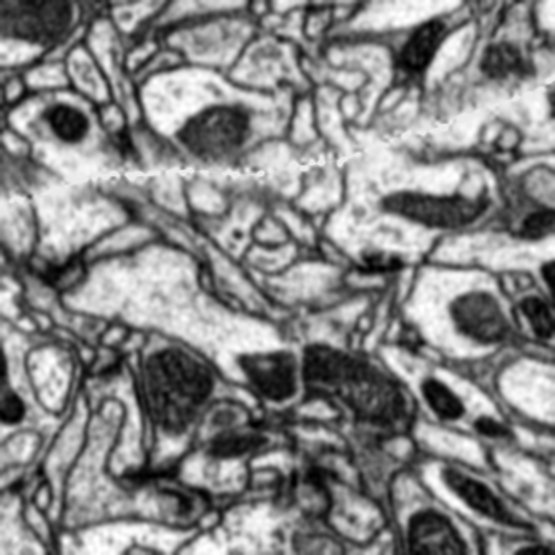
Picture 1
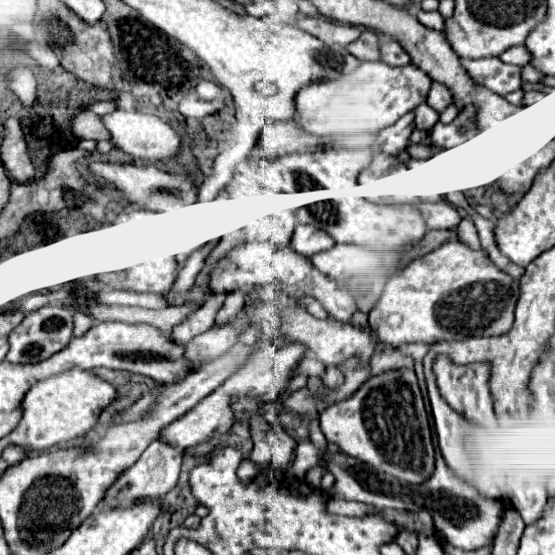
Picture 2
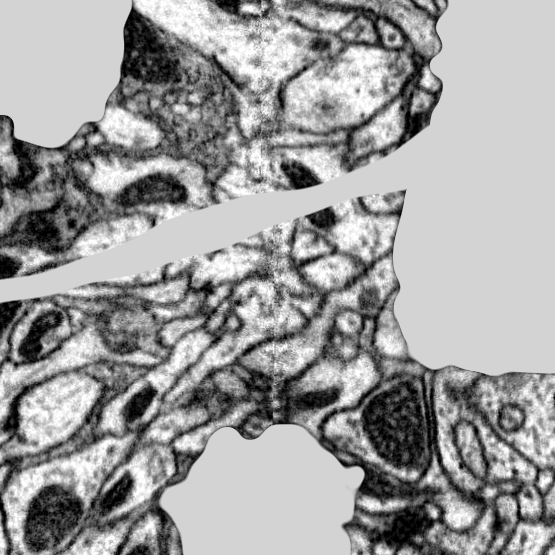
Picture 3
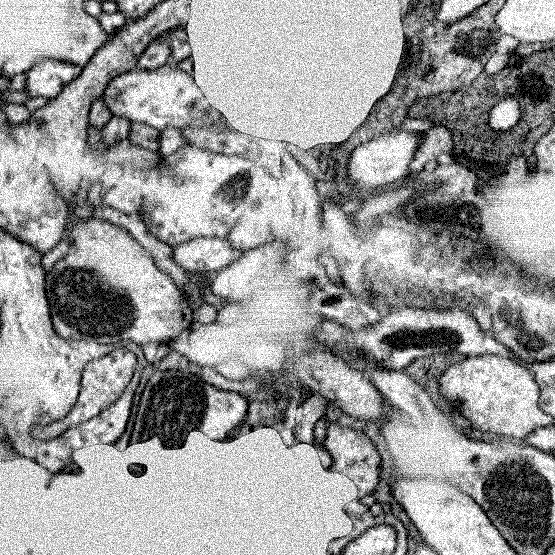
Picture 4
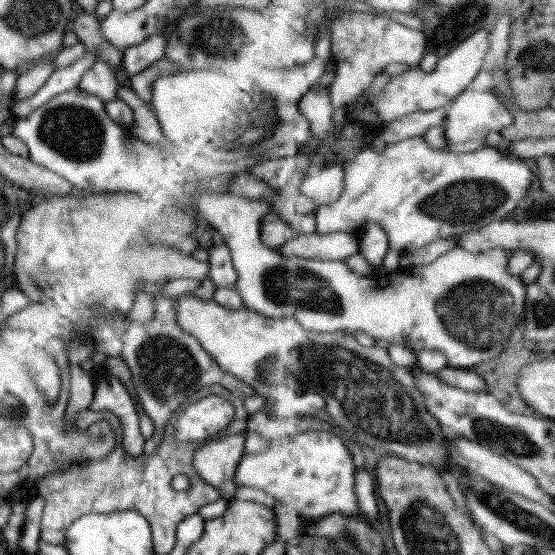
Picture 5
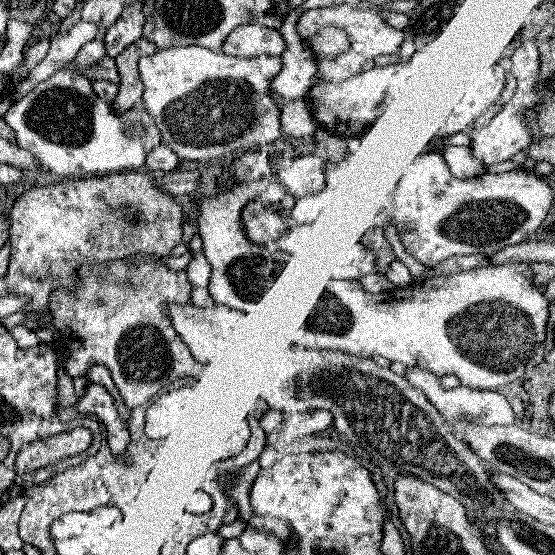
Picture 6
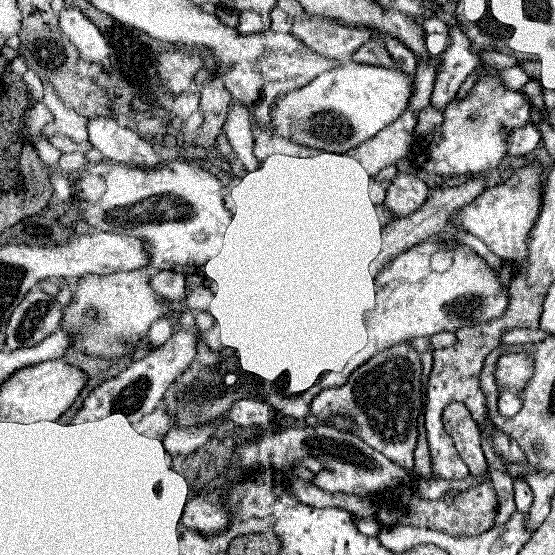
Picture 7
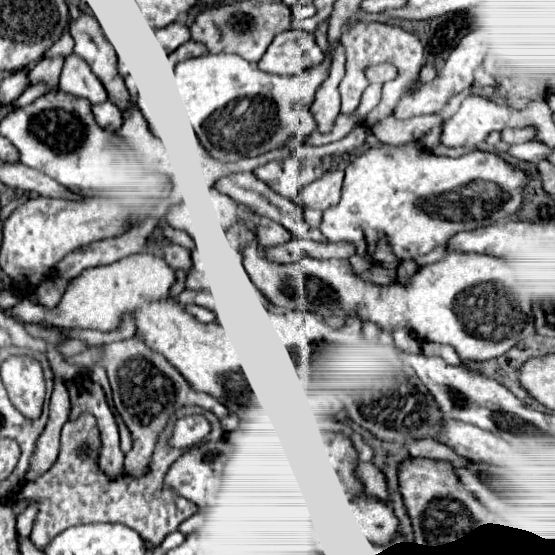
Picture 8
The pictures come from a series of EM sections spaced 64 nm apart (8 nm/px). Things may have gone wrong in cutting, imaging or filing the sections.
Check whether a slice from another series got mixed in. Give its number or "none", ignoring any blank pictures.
none

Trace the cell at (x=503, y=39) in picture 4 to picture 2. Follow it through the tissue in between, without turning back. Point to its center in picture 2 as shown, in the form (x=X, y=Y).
(x=24, y=32)

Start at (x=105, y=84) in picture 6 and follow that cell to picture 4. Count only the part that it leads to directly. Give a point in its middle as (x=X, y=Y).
(x=118, y=129)

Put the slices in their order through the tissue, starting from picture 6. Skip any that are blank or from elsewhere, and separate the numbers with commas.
6, 5, 8, 1, 7, 3, 2, 4

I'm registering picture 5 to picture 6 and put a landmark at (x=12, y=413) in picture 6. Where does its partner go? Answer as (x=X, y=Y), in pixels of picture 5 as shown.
(x=26, y=412)

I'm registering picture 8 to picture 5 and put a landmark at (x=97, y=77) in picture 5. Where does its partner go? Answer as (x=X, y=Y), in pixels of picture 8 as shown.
(x=85, y=78)

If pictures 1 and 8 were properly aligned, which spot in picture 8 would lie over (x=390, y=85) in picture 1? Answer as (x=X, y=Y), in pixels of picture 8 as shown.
(x=411, y=77)

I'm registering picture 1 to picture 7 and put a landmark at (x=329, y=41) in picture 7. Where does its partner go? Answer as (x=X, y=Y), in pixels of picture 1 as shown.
(x=212, y=44)

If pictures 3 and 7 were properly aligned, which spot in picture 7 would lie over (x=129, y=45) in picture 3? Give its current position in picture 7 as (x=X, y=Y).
(x=138, y=67)

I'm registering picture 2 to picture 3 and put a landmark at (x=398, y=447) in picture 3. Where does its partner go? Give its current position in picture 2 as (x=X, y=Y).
(x=395, y=442)

